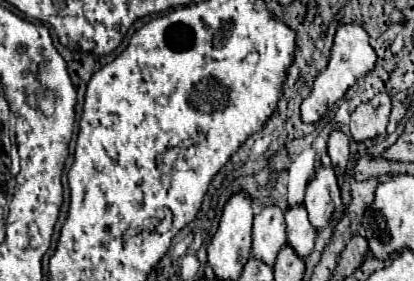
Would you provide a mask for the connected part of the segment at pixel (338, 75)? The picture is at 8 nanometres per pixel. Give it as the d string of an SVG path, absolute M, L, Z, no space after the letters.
M352 23L352 25L342 25L338 27L336 31L336 37L334 37L334 45L332 45L332 57L330 57L330 63L326 67L326 71L322 71L322 75L316 77L314 85L312 85L312 93L302 101L302 107L300 107L300 113L302 113L302 121L304 123L316 123L324 111L328 107L332 107L338 99L344 97L344 93L364 75L368 75L374 65L376 65L376 51L370 47L370 37L368 33Z

